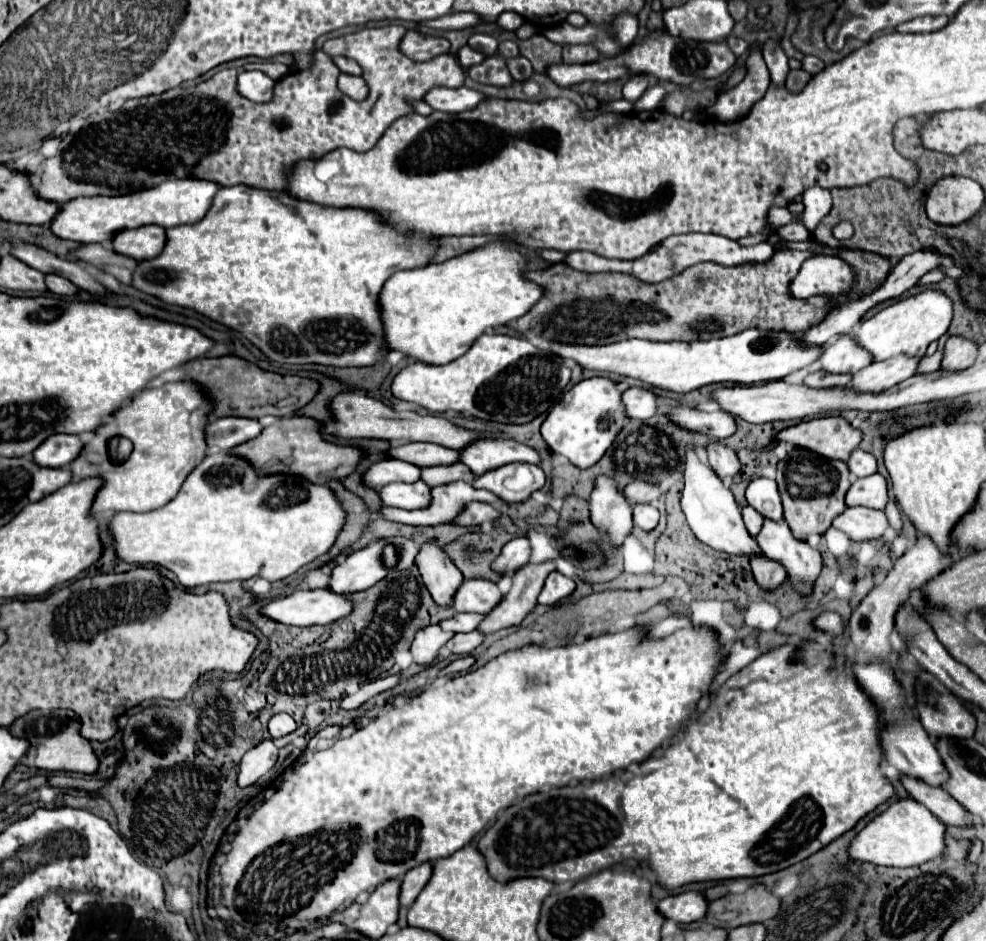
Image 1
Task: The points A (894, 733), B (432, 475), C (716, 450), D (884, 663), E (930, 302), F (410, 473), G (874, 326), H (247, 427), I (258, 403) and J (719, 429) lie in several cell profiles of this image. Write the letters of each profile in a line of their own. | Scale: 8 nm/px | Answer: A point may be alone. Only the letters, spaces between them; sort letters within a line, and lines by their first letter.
A D
B
C
E G
F
H
I
J

